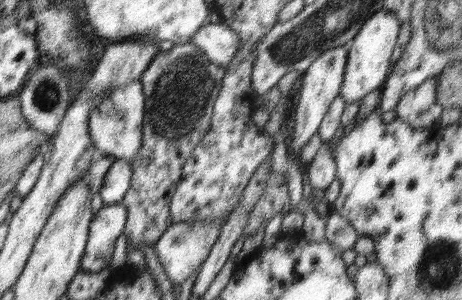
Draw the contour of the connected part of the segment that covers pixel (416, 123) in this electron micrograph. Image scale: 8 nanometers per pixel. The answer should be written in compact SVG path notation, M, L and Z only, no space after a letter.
M435 77L409 91L394 108L396 119L403 120L414 129L424 129L427 124L431 124L429 122L431 118L427 116L427 112L436 103L435 93L437 93Z

